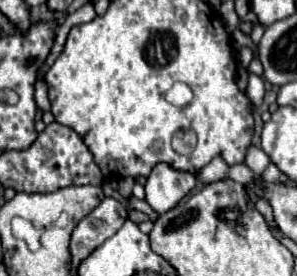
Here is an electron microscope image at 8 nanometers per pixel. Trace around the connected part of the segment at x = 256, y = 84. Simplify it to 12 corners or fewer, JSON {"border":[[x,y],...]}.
{"border":[[255,74],[249,76],[247,98],[255,106],[263,102],[263,80]]}

